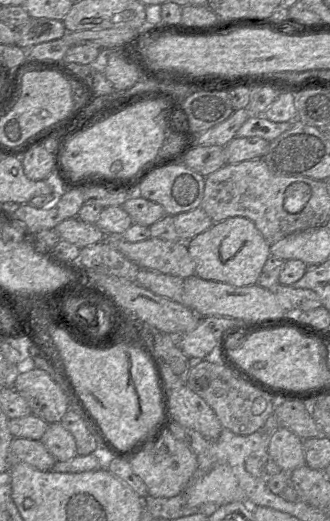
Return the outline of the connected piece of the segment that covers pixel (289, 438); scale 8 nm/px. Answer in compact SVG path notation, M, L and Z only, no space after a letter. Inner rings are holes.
M279 427L271 436L268 455L283 472L292 472L306 464L303 440L294 432Z

